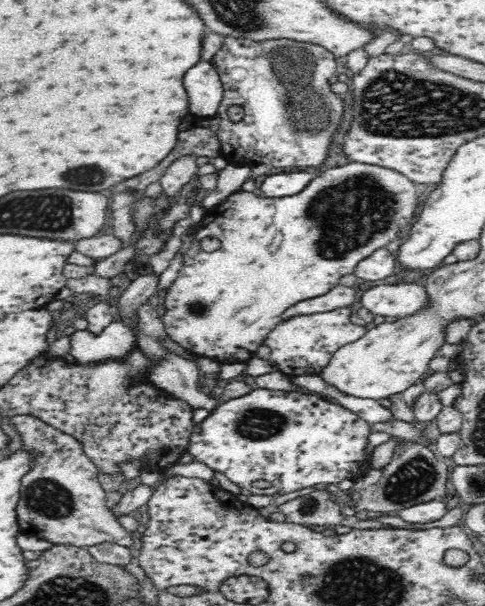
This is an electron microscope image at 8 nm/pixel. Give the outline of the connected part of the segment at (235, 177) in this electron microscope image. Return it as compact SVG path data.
M228 164L224 170L218 171L218 184L215 191L208 192L202 200L200 206L210 209L222 203L229 195L241 191L241 185L249 178L253 178L253 174L248 166Z

